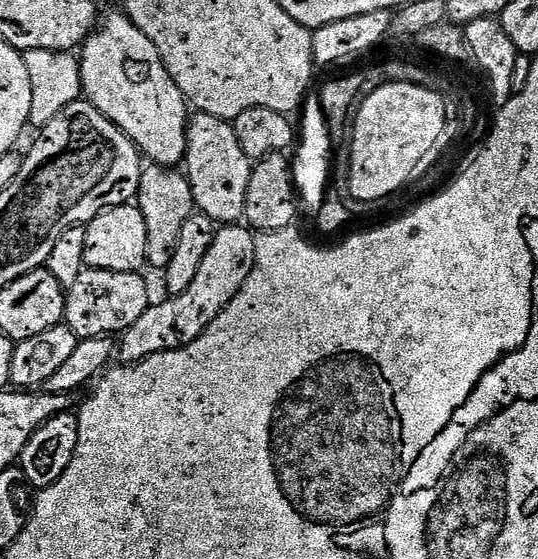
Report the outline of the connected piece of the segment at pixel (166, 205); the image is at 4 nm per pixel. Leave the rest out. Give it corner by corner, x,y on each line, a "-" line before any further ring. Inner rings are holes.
148,163
141,168
140,182
134,201
142,211
142,219
146,219
147,264
153,265
157,271
163,271
170,263
171,256
174,255
182,227
196,209
196,200
190,183
179,168

